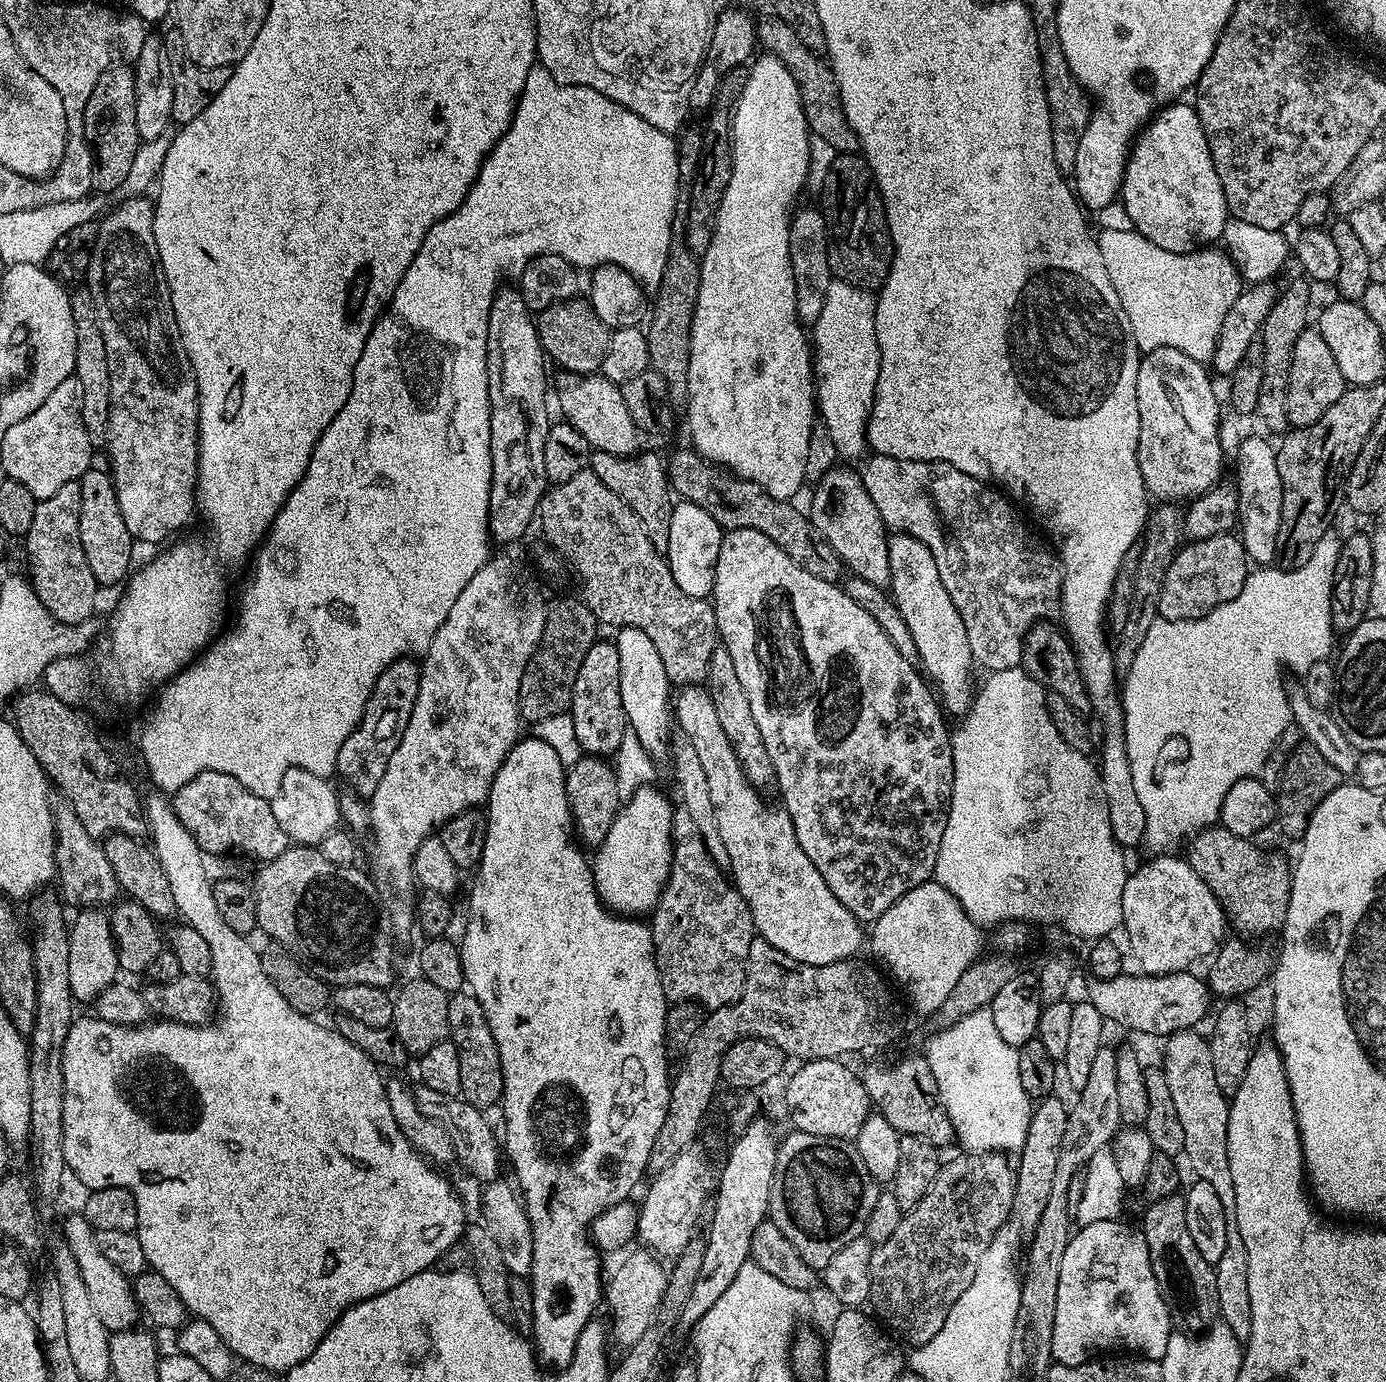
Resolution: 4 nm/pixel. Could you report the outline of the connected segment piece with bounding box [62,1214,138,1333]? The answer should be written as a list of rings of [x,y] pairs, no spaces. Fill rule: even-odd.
[[[76,1214],[65,1222],[62,1240],[78,1262],[82,1282],[86,1282],[86,1290],[94,1302],[94,1310],[98,1310],[98,1318],[102,1318],[104,1327],[109,1333],[123,1332],[125,1328],[133,1327],[137,1323],[138,1307],[129,1277],[122,1275],[118,1266],[114,1266],[114,1262],[109,1262],[102,1255],[102,1250],[98,1250],[94,1229],[83,1214]]]

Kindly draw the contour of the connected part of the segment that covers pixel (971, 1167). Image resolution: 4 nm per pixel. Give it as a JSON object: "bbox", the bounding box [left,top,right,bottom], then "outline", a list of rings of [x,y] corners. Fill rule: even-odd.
{"bbox":[871,1151,1016,1346],"outline":[[[1001,1151],[969,1152],[959,1155],[949,1164],[948,1161],[941,1163],[938,1178],[934,1178],[922,1202],[907,1209],[902,1222],[898,1222],[898,1230],[894,1230],[894,1234],[890,1234],[886,1242],[875,1245],[872,1249],[871,1307],[876,1307],[875,1315],[905,1345],[908,1343],[908,1346],[930,1342],[930,1338],[934,1338],[934,1334],[942,1330],[946,1314],[950,1314],[954,1302],[962,1298],[966,1286],[974,1282],[974,1270],[978,1270],[978,1261],[982,1254],[986,1254],[986,1246],[990,1246],[990,1242],[996,1237],[996,1231],[1009,1223],[1012,1213],[1016,1178],[1013,1165],[1008,1165],[1009,1157]]]}

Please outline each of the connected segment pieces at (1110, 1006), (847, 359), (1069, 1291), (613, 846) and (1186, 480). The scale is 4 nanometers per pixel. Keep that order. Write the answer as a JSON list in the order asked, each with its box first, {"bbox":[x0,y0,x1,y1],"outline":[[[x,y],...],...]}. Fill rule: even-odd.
[{"bbox":[1086,970,1210,1038],"outline":[[[1189,970],[1187,972],[1171,972],[1165,976],[1121,974],[1109,980],[1093,979],[1092,985],[1086,992],[1086,998],[1092,1003],[1094,1010],[1098,1010],[1098,1014],[1104,1016],[1105,1021],[1112,1023],[1113,1020],[1114,1023],[1121,1024],[1122,1027],[1129,1028],[1132,1032],[1145,1032],[1148,1036],[1167,1038],[1173,1032],[1189,1031],[1190,1026],[1196,1026],[1196,1023],[1208,1012],[1208,1000],[1210,1001],[1208,985],[1201,977],[1199,980],[1194,973],[1195,971]]]},{"bbox":[811,279,880,457],"outline":[[[833,279],[818,322],[811,329],[814,341],[814,379],[818,414],[841,457],[866,452],[868,416],[878,386],[880,347],[876,333],[876,296],[857,284]]]},{"bbox":[1052,1219,1174,1366],"outline":[[[1115,1219],[1083,1225],[1069,1240],[1066,1254],[1062,1254],[1062,1271],[1058,1273],[1058,1302],[1054,1306],[1054,1338],[1052,1339],[1052,1359],[1057,1364],[1065,1364],[1066,1366],[1086,1364],[1097,1354],[1107,1353],[1104,1352],[1107,1348],[1129,1348],[1132,1351],[1129,1353],[1142,1354],[1145,1360],[1163,1361],[1166,1354],[1166,1342],[1170,1342],[1174,1325],[1168,1313],[1166,1302],[1160,1293],[1158,1282],[1154,1278],[1154,1270],[1150,1266],[1150,1254],[1143,1235],[1139,1231],[1131,1232],[1126,1225],[1120,1223],[1119,1219]]]},{"bbox":[590,787,674,914],"outline":[[[652,787],[640,788],[623,803],[606,838],[595,849],[590,860],[600,901],[605,908],[617,914],[651,913],[660,900],[664,883],[672,869],[674,804]]]},{"bbox":[1136,346,1224,502],"outline":[[[1162,346],[1149,352],[1143,353],[1138,366],[1138,382],[1136,383],[1136,397],[1138,398],[1138,418],[1140,419],[1140,437],[1138,438],[1138,466],[1142,470],[1142,482],[1144,490],[1149,497],[1156,502],[1183,502],[1191,501],[1197,496],[1202,496],[1210,489],[1221,483],[1220,471],[1224,468],[1224,448],[1220,445],[1220,440],[1216,435],[1220,432],[1220,404],[1216,401],[1216,392],[1212,389],[1212,380],[1208,377],[1208,372],[1201,361],[1190,358],[1182,350],[1174,346]]]}]

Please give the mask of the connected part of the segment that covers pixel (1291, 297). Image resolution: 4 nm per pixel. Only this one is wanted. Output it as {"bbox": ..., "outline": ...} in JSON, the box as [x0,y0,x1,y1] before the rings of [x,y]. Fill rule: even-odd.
{"bbox":[1255,278,1312,433],"outline":[[[1304,278],[1299,279],[1290,281],[1277,295],[1258,337],[1258,343],[1264,347],[1264,365],[1255,415],[1260,416],[1261,422],[1272,432],[1283,433],[1289,427],[1286,394],[1290,382],[1290,358],[1294,358],[1294,342],[1298,342],[1298,334],[1302,334],[1302,330],[1310,324],[1308,303],[1312,300],[1312,292],[1308,289],[1309,281]]]}

